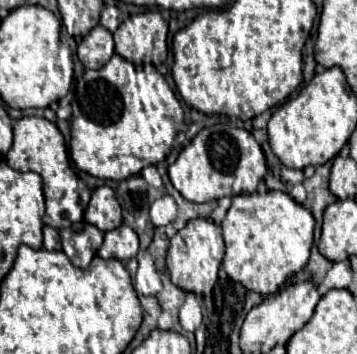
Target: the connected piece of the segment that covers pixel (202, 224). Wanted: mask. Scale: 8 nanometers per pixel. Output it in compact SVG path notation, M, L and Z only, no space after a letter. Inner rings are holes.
M195 218L171 238L169 252L167 252L169 276L173 284L177 284L179 288L205 296L213 290L213 284L217 282L217 272L223 254L225 254L225 244L223 244L221 228L215 222L209 222L207 218Z

